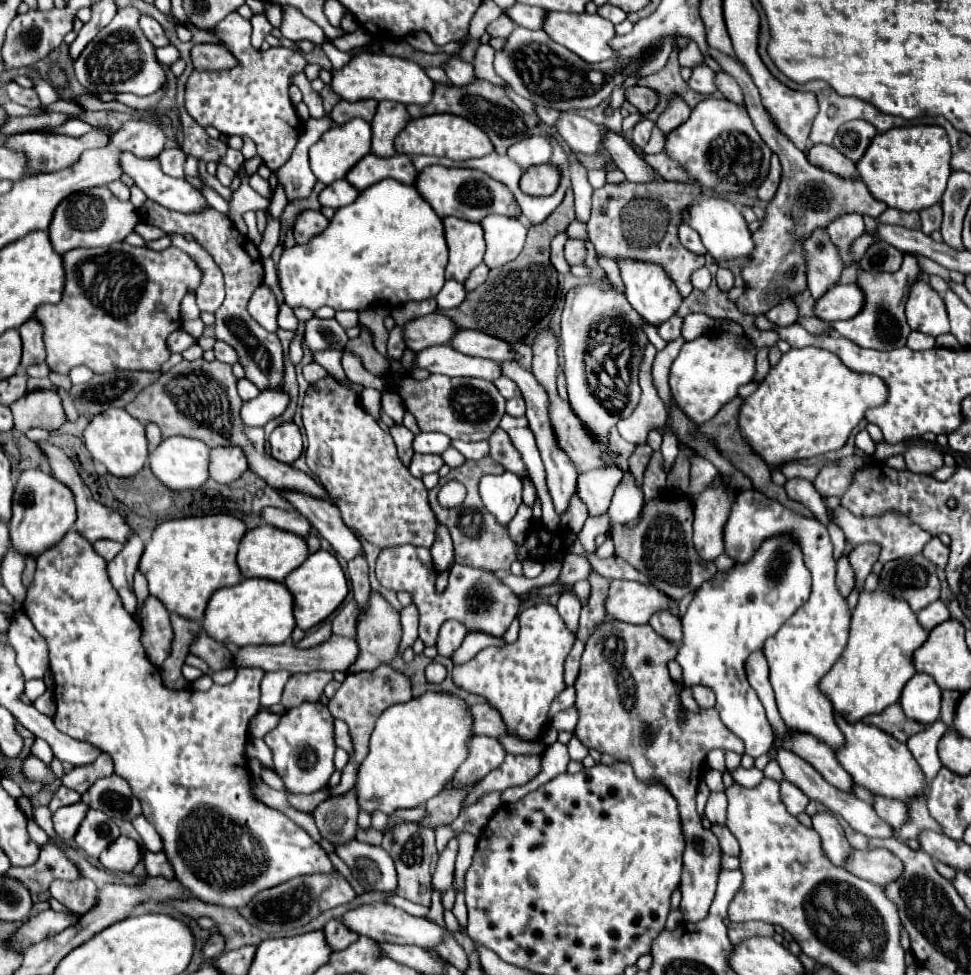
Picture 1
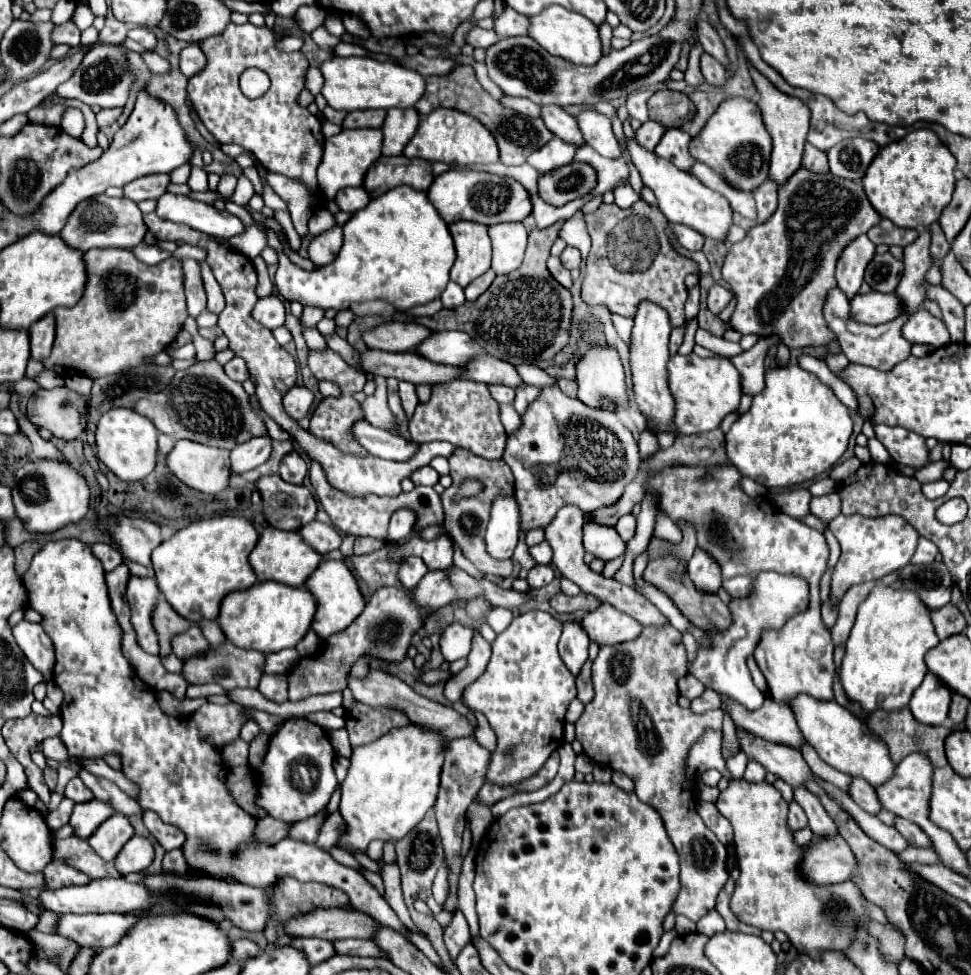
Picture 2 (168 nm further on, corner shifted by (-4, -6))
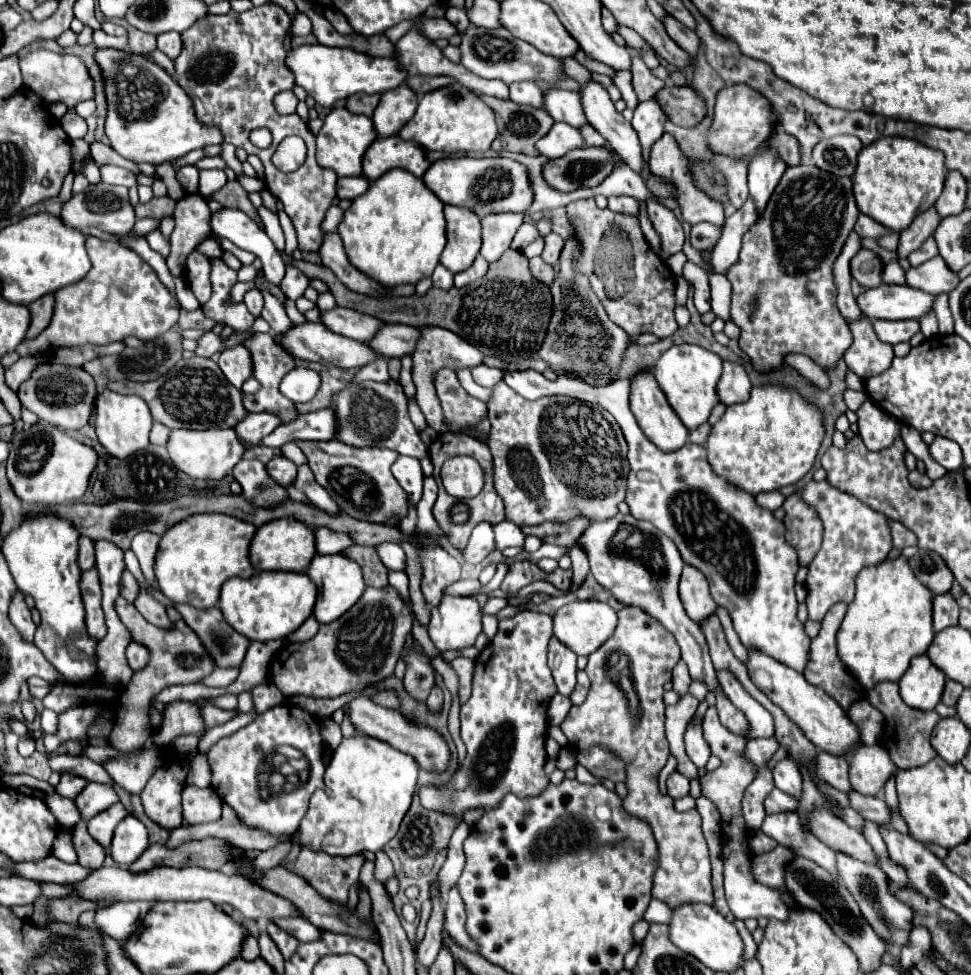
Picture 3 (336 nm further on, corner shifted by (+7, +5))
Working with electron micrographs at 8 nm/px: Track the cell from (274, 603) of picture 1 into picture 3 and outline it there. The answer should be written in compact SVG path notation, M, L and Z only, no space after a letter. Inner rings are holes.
M259 572L247 580L231 578L221 588L219 608L225 620L249 640L277 640L295 632L311 614L317 600L317 586L307 574Z

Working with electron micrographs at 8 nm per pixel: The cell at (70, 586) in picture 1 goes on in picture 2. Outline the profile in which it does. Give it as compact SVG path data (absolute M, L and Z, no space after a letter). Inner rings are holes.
M60 539L48 541L32 559L30 569L24 575L24 585L28 589L30 601L28 607L42 615L42 629L52 639L56 649L56 665L54 665L54 683L64 693L64 703L60 709L60 717L64 721L60 739L66 745L70 757L104 757L108 753L116 753L122 759L122 773L138 787L138 803L146 811L156 811L164 823L180 827L186 835L182 845L182 853L188 865L188 873L210 877L210 879L226 879L234 877L238 883L252 887L272 887L284 877L294 877L298 881L314 881L334 889L344 891L350 897L350 905L356 911L368 913L380 923L392 927L406 941L410 941L410 931L398 919L398 915L384 903L384 897L356 871L334 861L326 851L318 849L314 843L300 843L298 839L284 837L274 845L256 843L256 823L258 819L250 813L242 811L236 803L234 795L226 787L228 767L222 761L222 751L232 741L240 739L240 729L248 717L248 709L238 703L214 705L204 703L196 713L188 717L172 717L166 715L158 705L158 695L152 687L148 687L136 673L134 667L122 655L122 627L116 621L112 611L112 603L108 597L108 587L104 579L102 563L92 555L92 549L78 539Z

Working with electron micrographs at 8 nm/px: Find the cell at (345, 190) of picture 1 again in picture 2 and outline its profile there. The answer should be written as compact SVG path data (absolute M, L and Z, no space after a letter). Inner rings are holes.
M344 187L336 193L336 199L334 199L338 209L348 211L348 213L354 213L354 211L366 207L368 201L370 201L370 197L362 187Z

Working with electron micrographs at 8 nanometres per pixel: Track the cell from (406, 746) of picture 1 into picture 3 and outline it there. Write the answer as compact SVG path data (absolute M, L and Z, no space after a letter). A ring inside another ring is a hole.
M365 734L357 738L343 738L341 746L335 750L325 770L325 788L317 790L311 796L309 810L299 824L299 846L309 848L313 852L327 852L329 856L353 856L365 850L383 850L383 846L397 834L403 814L409 810L409 804L417 788L417 772L417 762L409 754L397 752L391 744L373 740L371 736L367 738Z

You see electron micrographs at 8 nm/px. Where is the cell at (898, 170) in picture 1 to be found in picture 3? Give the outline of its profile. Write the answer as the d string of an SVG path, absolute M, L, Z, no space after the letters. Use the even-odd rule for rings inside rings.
M897 136L881 138L869 144L869 148L861 150L853 174L853 196L861 214L867 214L891 232L901 232L911 226L917 214L935 204L943 192L945 174L947 170L943 152L931 150L915 140Z

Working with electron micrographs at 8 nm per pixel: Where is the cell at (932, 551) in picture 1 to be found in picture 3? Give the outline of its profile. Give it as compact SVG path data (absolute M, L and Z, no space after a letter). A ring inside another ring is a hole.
M889 520L889 528L891 528L891 536L893 536L893 546L895 548L905 548L905 546L915 546L917 538L913 536L913 532L909 532L903 524L897 524L893 520Z

